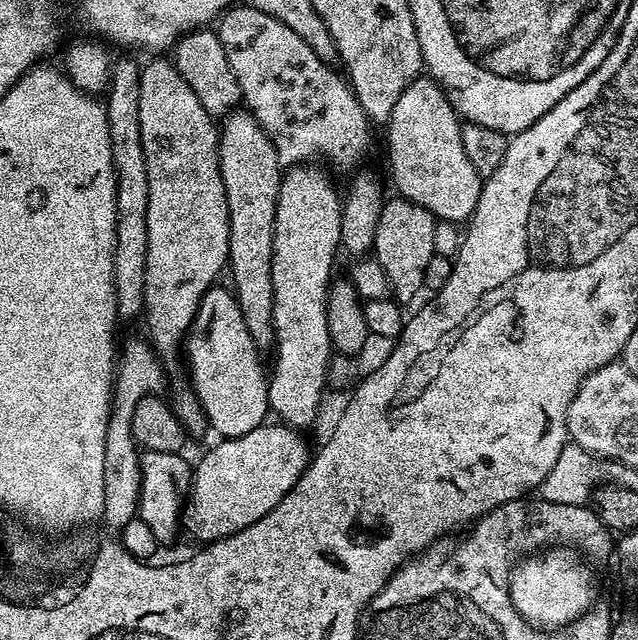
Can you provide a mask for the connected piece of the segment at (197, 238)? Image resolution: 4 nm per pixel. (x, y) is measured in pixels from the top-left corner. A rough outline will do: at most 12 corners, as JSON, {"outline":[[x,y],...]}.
{"outline":[[167,58],[140,74],[142,319],[168,369],[228,267],[219,128]]}

